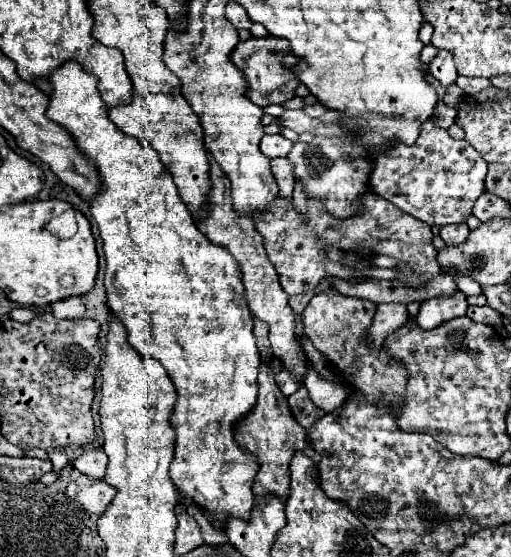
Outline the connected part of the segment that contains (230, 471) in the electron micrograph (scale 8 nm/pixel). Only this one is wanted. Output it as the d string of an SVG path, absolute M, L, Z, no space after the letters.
M64 63L50 75L50 83L54 91L46 115L72 133L78 147L96 161L102 177L102 189L90 209L104 241L104 289L108 307L126 327L128 343L144 355L144 359L160 361L178 391L172 415L176 449L170 463L170 479L188 503L216 517L216 529L222 529L228 517L248 521L254 507L252 485L258 473L258 461L256 455L236 443L234 429L256 405L260 353L254 337L254 317L244 297L240 263L228 255L228 251L212 247L212 243L204 239L156 151L140 145L138 139L120 133L116 125L112 125L104 101L96 91L94 75L88 75L76 63Z

